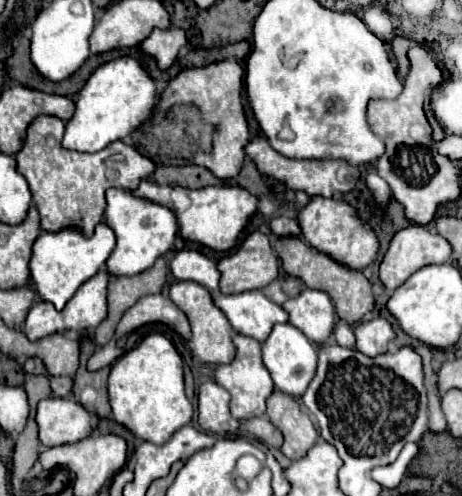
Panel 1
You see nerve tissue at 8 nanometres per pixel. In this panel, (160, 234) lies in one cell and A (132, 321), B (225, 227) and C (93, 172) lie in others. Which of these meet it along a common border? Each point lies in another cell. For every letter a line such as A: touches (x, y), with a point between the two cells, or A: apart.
A: apart
B: touches (163, 205)
C: touches (105, 196)

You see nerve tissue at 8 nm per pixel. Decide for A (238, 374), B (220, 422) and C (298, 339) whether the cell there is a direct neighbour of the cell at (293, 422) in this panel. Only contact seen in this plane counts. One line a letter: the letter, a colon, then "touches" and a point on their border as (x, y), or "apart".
A: touches (267, 400)
B: apart
C: touches (287, 393)

